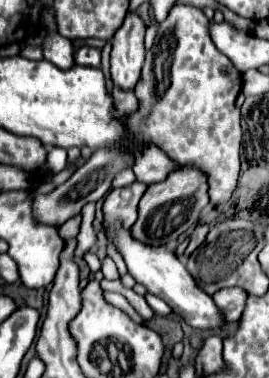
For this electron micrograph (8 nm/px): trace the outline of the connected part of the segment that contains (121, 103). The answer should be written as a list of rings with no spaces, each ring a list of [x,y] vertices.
[[[114,87],[112,91],[112,97],[114,97],[114,111],[116,111],[116,117],[124,117],[124,115],[130,115],[132,111],[136,111],[136,95],[134,91],[120,91]]]

